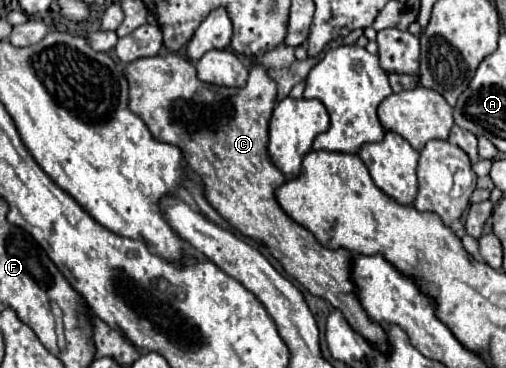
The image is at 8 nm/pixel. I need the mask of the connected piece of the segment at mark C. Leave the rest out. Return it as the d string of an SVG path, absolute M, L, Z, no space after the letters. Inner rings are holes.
M174 53L136 59L134 63L128 63L124 75L130 85L130 111L144 119L158 141L168 141L180 147L188 167L200 175L208 203L242 235L264 243L290 277L304 285L312 295L330 301L364 339L386 351L388 339L382 325L366 315L354 295L354 285L350 281L352 253L346 249L334 251L322 247L308 229L282 211L274 197L276 165L270 161L266 145L276 83L268 77L266 69L262 65L252 67L246 87L232 87L230 95L224 87L202 83L196 77L196 67Z

